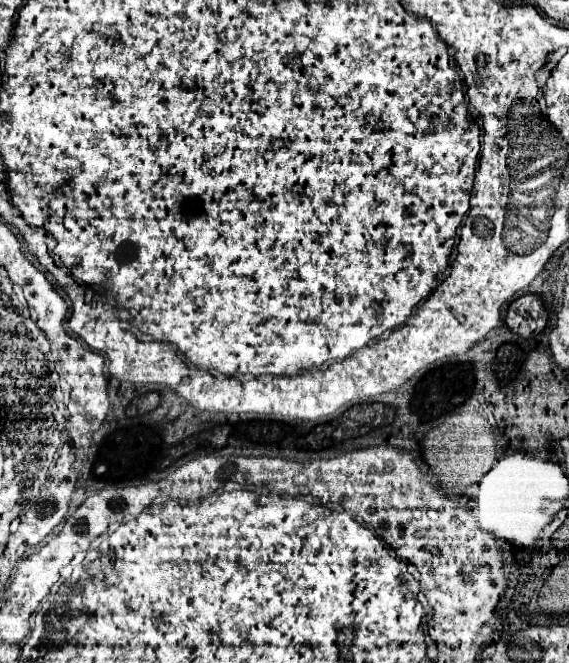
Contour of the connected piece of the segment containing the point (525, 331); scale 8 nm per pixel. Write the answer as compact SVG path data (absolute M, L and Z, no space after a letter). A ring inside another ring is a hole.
M523 295L517 301L509 305L505 325L509 331L529 339L541 333L547 325L547 309L543 307L543 301L539 295Z

